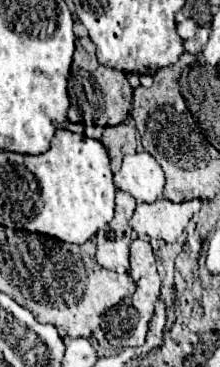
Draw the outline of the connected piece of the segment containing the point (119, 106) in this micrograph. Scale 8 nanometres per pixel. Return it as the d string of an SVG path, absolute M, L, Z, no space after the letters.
M103 65L95 67L95 81L101 87L101 115L105 119L103 125L119 125L125 121L131 109L131 85L123 71L107 69Z

